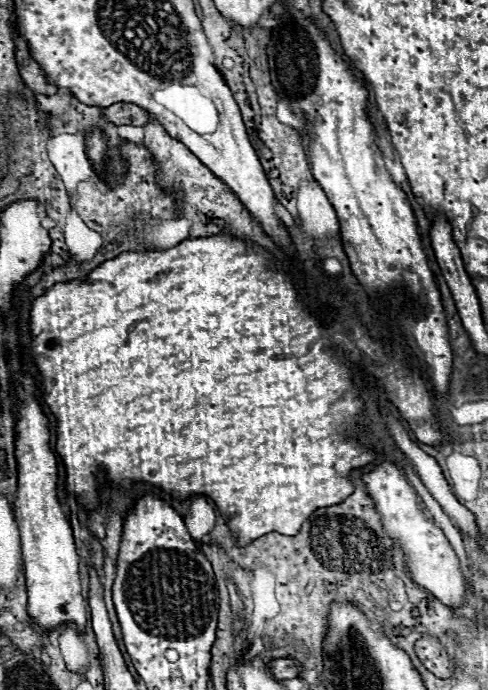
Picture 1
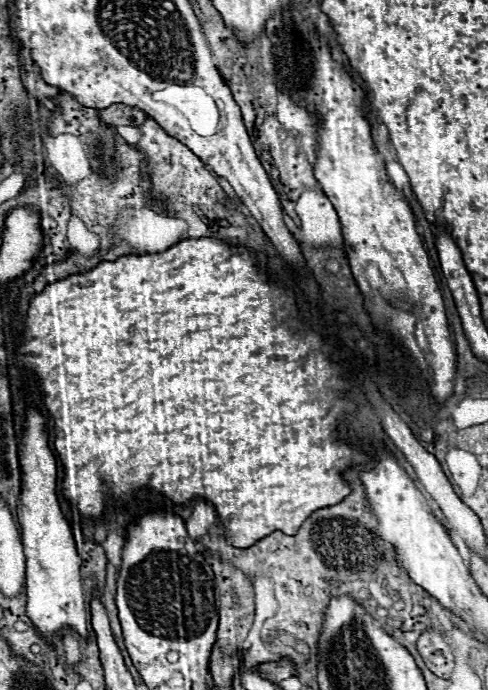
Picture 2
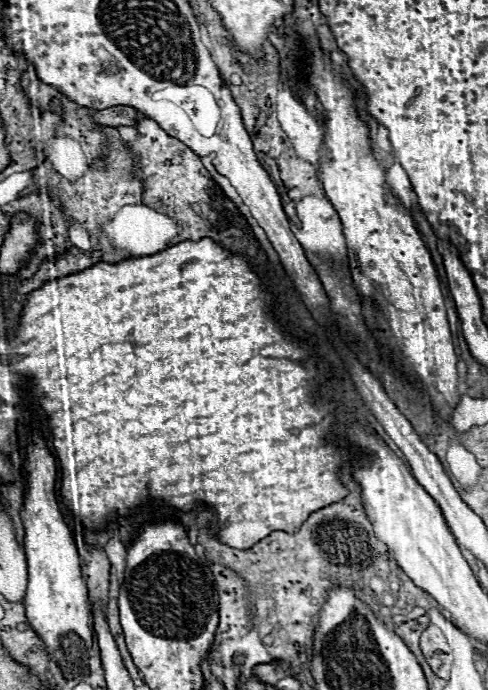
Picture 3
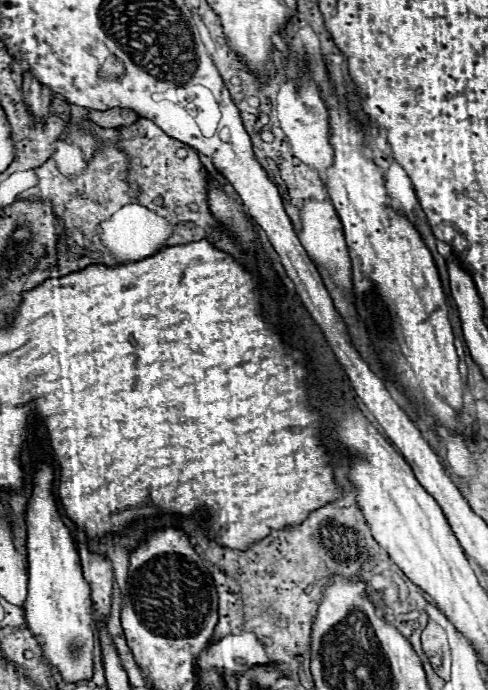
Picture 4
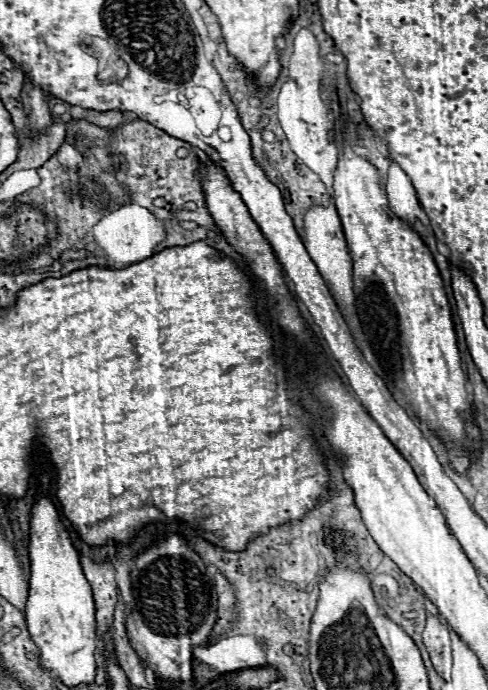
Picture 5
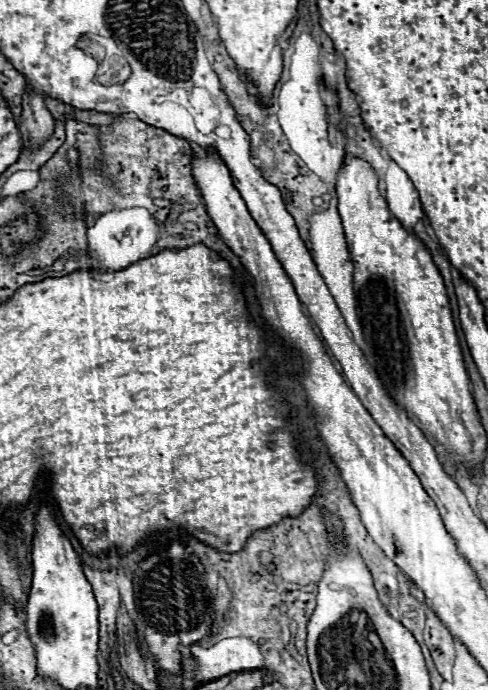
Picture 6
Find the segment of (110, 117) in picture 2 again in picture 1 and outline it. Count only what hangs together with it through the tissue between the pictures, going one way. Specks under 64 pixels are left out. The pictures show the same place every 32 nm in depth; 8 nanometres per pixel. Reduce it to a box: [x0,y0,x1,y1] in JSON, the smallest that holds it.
[104,102,150,126]

